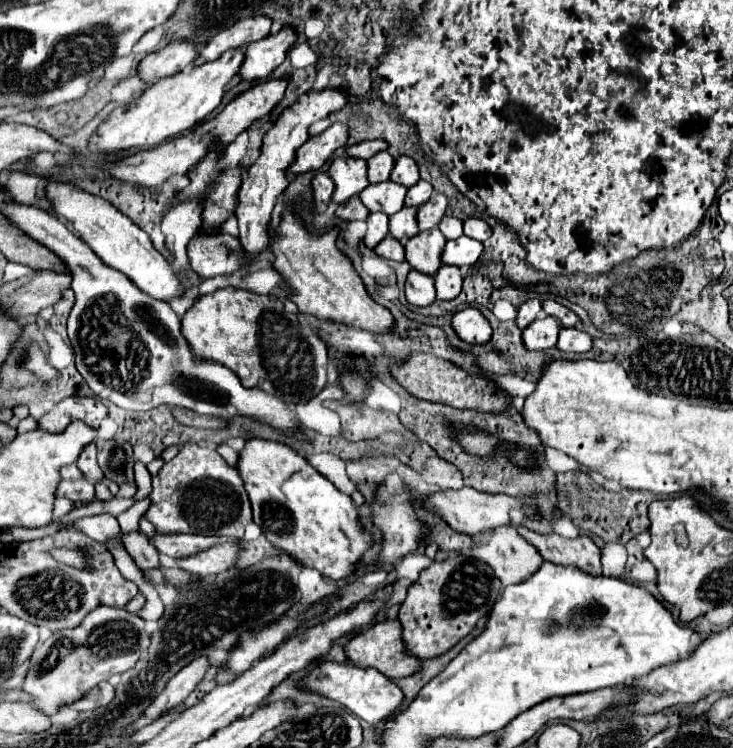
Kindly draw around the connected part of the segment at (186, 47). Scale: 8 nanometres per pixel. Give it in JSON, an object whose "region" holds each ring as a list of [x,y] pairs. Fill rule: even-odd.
{"region":[[[175,42],[165,46],[159,52],[153,52],[141,60],[137,66],[137,74],[143,82],[143,86],[151,86],[153,82],[175,76],[187,68],[193,66],[193,60],[197,56],[197,46],[193,42]]]}

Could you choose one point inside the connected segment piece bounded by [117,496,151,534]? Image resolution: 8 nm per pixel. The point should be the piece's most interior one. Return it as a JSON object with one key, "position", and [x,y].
{"position":[129,521]}

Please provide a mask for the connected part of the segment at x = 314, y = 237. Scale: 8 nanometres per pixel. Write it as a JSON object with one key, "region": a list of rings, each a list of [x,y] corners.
{"region":[[[291,210],[283,212],[275,238],[271,240],[271,250],[275,254],[273,266],[289,286],[291,300],[301,312],[307,312],[319,320],[343,322],[369,332],[391,330],[395,322],[391,312],[367,294],[363,280],[355,272],[351,260],[339,252],[335,244],[337,234],[337,228],[323,234],[309,232]]]}

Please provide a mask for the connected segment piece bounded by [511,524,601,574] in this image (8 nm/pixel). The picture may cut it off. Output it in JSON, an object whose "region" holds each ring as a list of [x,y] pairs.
{"region":[[[521,524],[511,526],[515,526],[517,532],[531,542],[545,560],[577,566],[589,574],[601,574],[601,550],[589,536],[583,534],[577,538],[563,538],[559,534],[537,534]]]}

